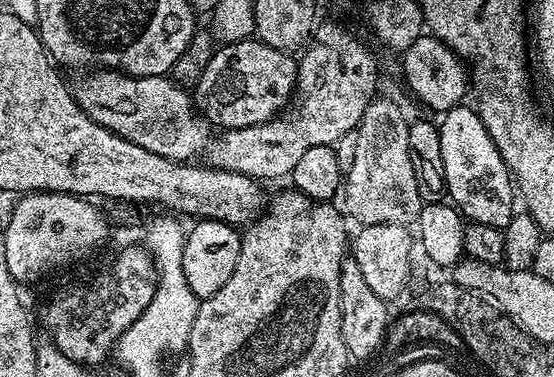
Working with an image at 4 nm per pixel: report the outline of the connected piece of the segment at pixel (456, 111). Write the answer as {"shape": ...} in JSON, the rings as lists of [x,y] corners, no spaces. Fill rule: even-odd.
{"shape":[[[458,103],[449,109],[439,121],[439,147],[443,151],[443,175],[445,176],[445,193],[448,200],[459,210],[466,222],[487,223],[487,227],[505,230],[511,223],[515,212],[515,182],[509,172],[507,163],[503,163],[503,155],[499,155],[499,147],[491,139],[487,127],[483,127],[483,119],[477,114],[472,104]]]}

